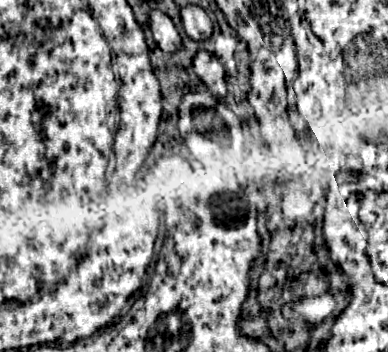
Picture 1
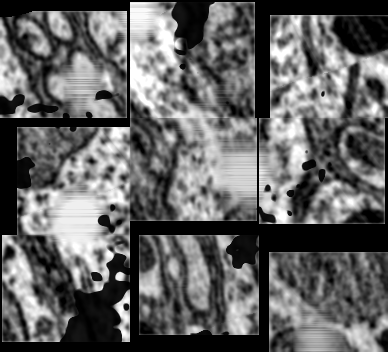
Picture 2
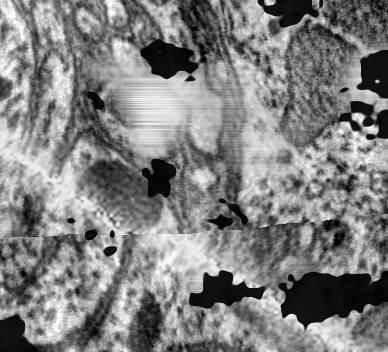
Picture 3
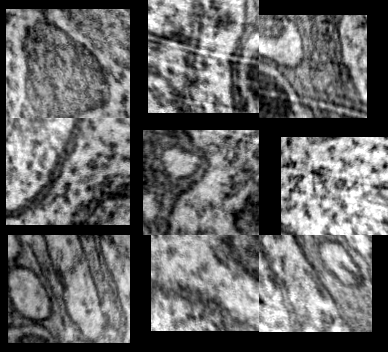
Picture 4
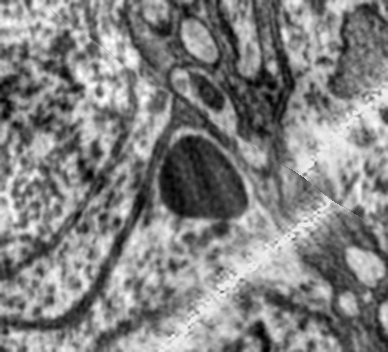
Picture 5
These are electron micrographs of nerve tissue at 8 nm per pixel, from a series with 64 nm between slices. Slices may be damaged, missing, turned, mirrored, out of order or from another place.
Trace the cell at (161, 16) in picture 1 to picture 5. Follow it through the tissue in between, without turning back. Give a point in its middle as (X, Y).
(156, 10)

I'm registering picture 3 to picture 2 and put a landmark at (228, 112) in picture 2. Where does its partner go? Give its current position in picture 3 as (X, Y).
(244, 320)

